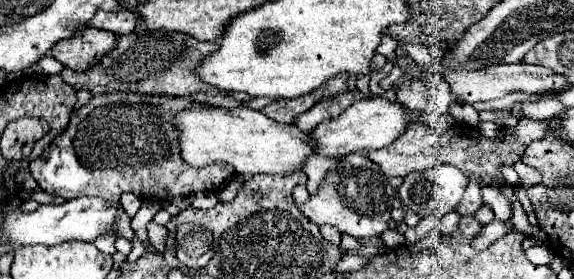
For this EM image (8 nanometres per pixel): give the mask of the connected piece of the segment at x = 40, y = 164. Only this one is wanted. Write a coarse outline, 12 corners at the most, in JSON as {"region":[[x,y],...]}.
{"region":[[92,96],[30,162],[66,200],[218,192],[180,158],[190,98]]}

